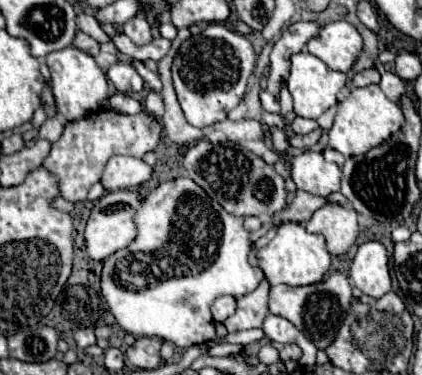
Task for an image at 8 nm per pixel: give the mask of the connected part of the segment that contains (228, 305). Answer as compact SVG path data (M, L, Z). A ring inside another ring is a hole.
M231 295L217 297L211 305L211 313L213 313L215 321L225 321L233 311L235 311L235 297L231 297Z

